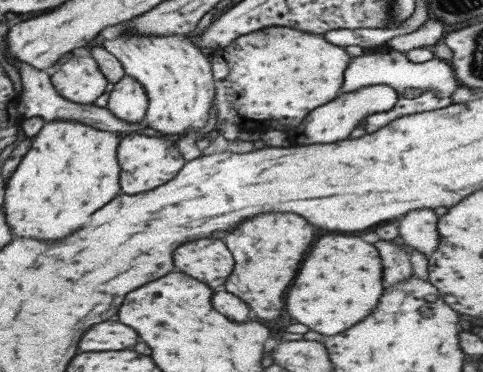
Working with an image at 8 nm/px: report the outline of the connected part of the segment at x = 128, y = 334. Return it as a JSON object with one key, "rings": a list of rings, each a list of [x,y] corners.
{"rings":[[[100,322],[90,326],[78,340],[78,352],[122,350],[136,342],[136,332],[120,322]]]}

